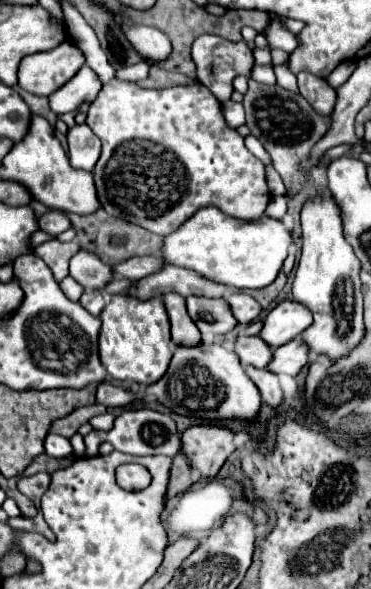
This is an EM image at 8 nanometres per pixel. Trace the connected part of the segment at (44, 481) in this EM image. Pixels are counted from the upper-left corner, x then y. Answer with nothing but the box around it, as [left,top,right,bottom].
[17,476,51,506]

